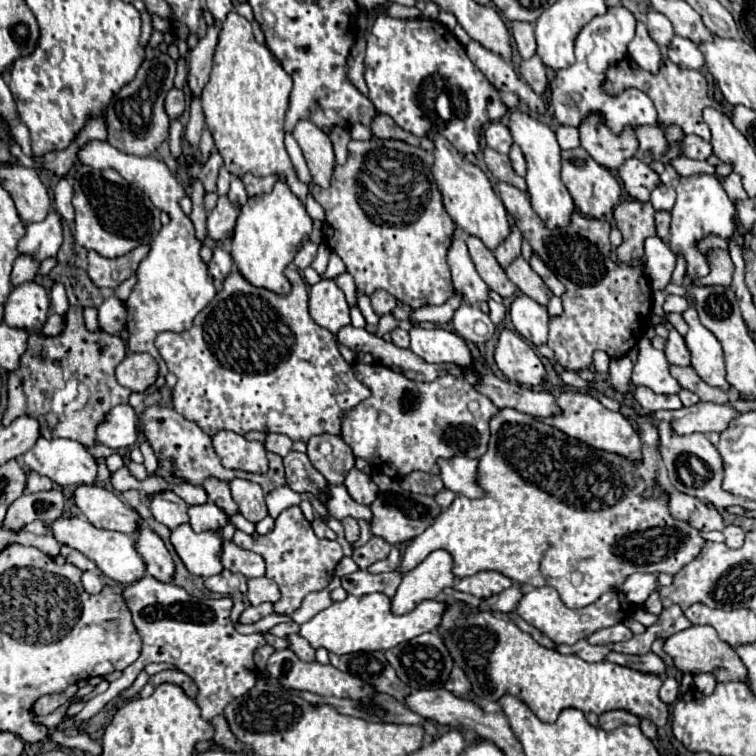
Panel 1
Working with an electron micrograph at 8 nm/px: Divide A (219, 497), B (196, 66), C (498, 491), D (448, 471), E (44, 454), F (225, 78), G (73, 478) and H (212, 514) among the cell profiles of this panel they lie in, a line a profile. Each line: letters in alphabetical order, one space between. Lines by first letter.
A
B
C
D
E G
F
H

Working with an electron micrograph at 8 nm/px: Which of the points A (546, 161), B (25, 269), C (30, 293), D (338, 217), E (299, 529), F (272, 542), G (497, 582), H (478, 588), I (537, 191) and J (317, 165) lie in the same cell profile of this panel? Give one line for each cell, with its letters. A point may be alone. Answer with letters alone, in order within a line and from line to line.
A I
B
C
D
E F
G H
J

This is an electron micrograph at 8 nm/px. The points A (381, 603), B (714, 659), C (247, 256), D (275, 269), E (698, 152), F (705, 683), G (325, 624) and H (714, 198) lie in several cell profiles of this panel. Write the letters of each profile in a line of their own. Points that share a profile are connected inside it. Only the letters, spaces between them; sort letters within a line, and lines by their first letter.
A G
B
C D
E
F
H

